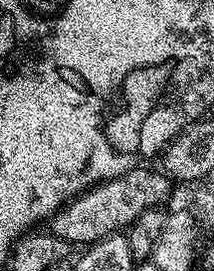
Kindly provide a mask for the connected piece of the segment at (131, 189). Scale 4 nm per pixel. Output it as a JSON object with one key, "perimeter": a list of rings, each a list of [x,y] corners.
{"perimeter":[[[143,169],[126,171],[121,176],[108,178],[101,185],[91,187],[84,194],[76,194],[49,219],[50,233],[74,247],[86,248],[110,234],[126,231],[137,216],[141,216],[141,212],[162,207],[162,202],[171,194],[172,179],[158,169]]]}

